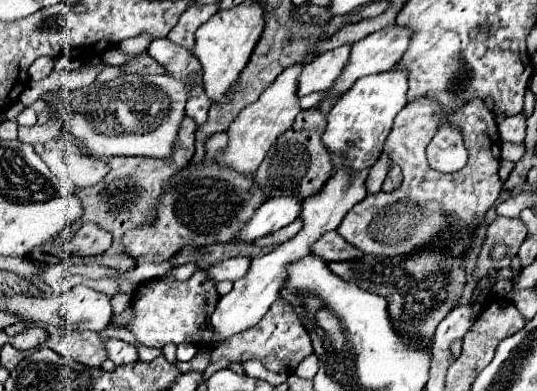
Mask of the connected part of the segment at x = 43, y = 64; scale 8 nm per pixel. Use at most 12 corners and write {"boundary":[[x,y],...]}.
{"boundary":[[39,57],[29,67],[33,81],[41,81],[51,73],[55,59]]}

